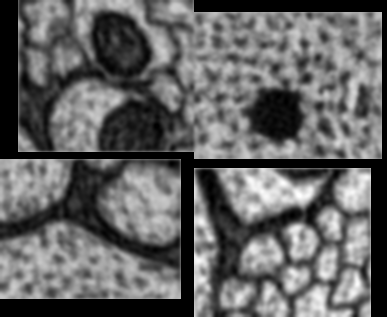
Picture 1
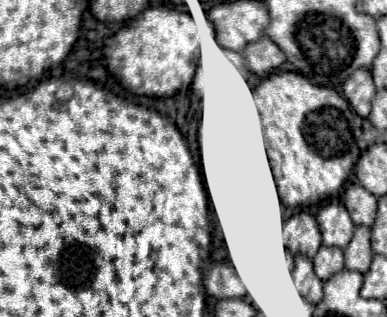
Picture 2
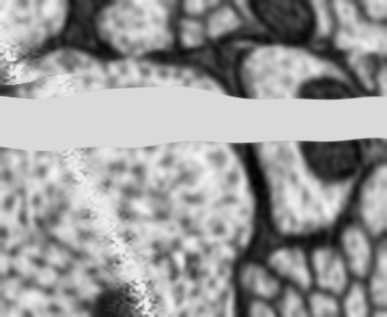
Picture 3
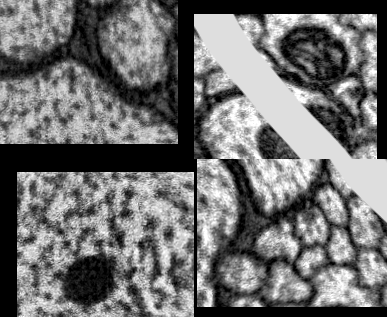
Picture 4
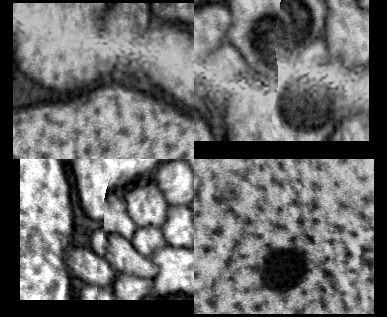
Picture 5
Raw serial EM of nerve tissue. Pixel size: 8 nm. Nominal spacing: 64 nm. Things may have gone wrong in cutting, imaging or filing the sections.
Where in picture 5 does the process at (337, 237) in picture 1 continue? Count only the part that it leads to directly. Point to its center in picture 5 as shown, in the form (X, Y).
(179, 183)

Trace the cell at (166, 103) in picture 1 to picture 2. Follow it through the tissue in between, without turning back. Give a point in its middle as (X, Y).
(359, 88)

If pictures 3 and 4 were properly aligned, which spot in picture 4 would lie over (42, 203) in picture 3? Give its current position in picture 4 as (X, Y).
(38, 190)

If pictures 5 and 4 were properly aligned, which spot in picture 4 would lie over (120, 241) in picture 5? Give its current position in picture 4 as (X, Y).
(283, 267)

